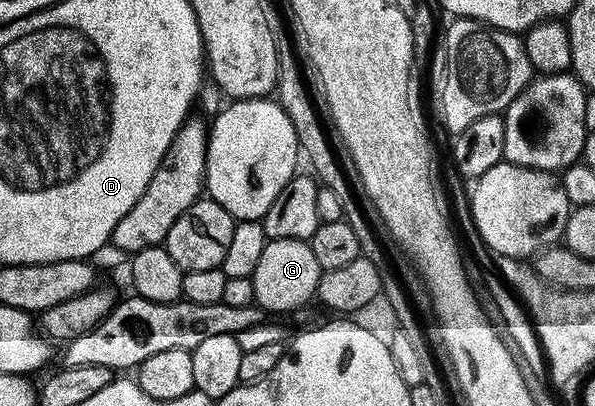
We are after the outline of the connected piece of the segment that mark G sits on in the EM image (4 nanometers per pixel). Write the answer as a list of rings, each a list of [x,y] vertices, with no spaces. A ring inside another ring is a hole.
[[[287,239],[267,242],[264,257],[260,257],[258,268],[252,276],[254,295],[258,298],[257,306],[270,315],[294,311],[297,307],[304,306],[310,298],[313,300],[317,296],[323,274],[309,242]]]

